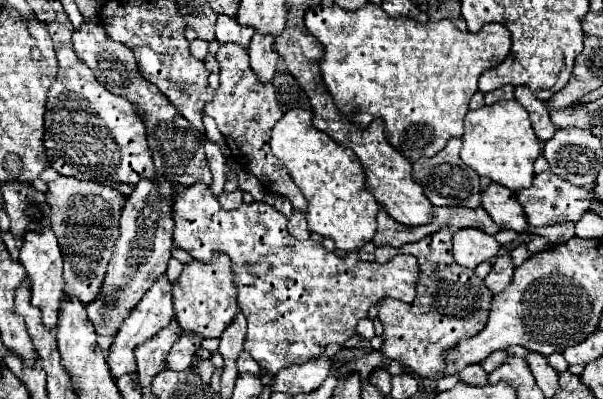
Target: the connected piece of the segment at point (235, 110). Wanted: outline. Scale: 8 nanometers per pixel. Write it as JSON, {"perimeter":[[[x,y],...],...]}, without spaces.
{"perimeter":[[[227,42],[219,46],[217,52],[217,62],[219,62],[219,76],[221,76],[221,86],[215,90],[213,100],[205,106],[205,114],[215,118],[217,128],[221,130],[227,146],[231,148],[233,160],[249,174],[257,176],[259,182],[263,184],[265,190],[273,194],[281,194],[291,200],[293,208],[305,212],[307,210],[307,200],[301,194],[301,190],[295,186],[295,182],[289,178],[287,168],[271,154],[269,148],[269,138],[275,122],[283,116],[283,110],[277,102],[277,94],[271,82],[263,84],[255,76],[255,72],[249,66],[249,50]]]}

